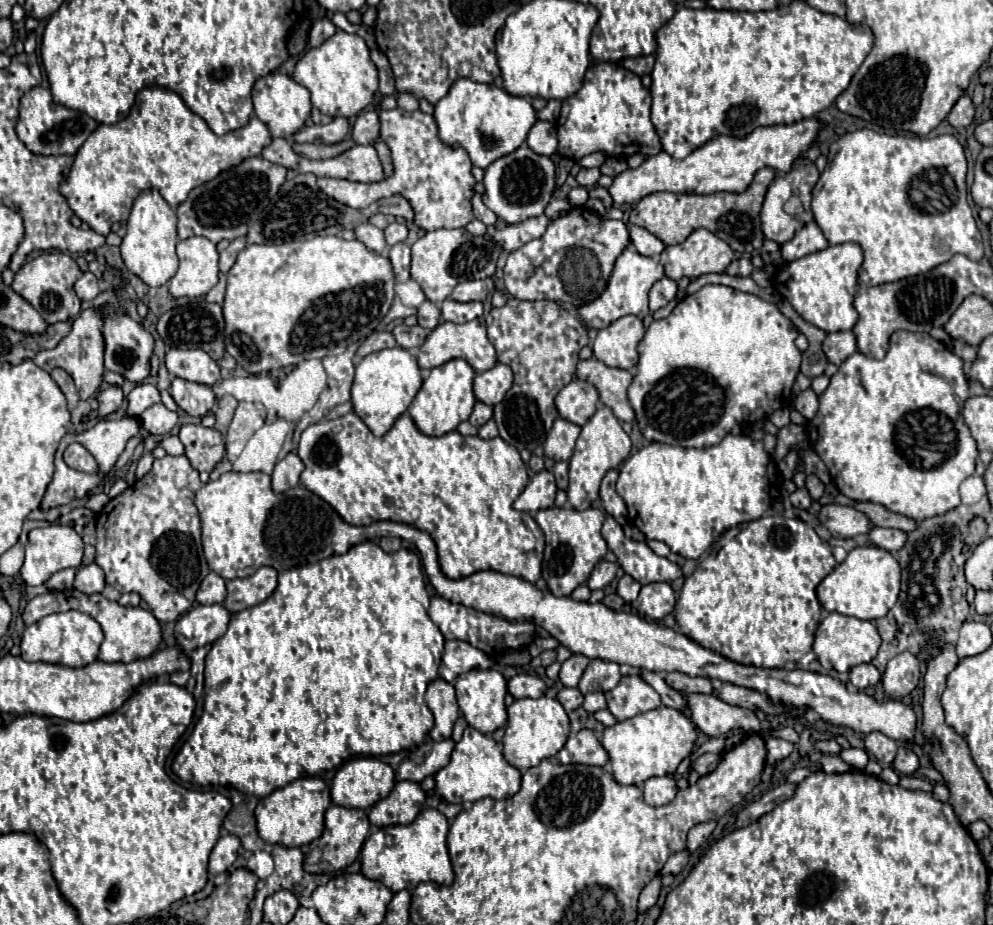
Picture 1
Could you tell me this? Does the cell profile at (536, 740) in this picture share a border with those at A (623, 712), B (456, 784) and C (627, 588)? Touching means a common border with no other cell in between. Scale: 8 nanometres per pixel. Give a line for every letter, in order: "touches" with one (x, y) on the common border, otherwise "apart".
A: apart
B: touches (507, 760)
C: apart

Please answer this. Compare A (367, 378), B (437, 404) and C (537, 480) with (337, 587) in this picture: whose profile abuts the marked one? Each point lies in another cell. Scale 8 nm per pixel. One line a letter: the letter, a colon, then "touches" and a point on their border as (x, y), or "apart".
A: apart
B: apart
C: apart

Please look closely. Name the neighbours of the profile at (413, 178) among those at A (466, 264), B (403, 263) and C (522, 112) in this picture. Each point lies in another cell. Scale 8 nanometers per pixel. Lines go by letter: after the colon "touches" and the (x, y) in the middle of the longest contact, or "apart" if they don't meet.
A: touches (445, 228)
B: apart
C: touches (448, 145)

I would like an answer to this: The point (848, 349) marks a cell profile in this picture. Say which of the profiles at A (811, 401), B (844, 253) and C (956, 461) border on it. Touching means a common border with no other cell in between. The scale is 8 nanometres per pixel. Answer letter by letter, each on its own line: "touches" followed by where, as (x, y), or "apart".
A: apart
B: touches (838, 331)
C: touches (847, 358)

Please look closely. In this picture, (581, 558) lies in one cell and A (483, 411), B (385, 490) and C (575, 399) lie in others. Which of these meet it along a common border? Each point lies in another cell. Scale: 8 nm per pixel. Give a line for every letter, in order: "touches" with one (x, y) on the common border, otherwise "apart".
A: apart
B: touches (544, 543)
C: apart

